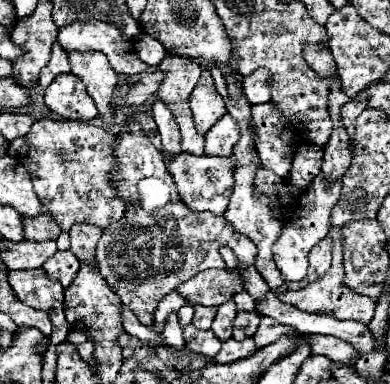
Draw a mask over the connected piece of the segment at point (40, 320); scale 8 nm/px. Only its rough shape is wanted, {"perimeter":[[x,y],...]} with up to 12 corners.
{"perimeter":[[27,308],[27,326],[49,336],[53,330],[45,312]]}

